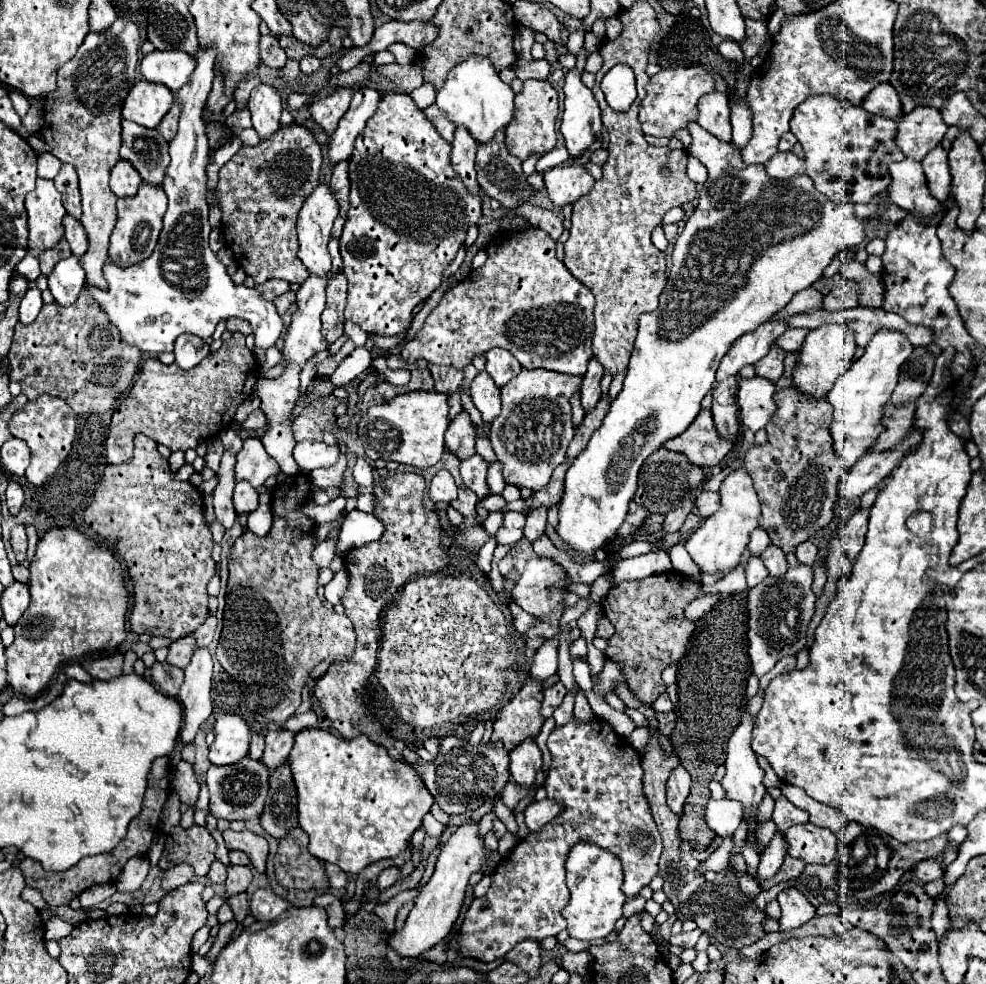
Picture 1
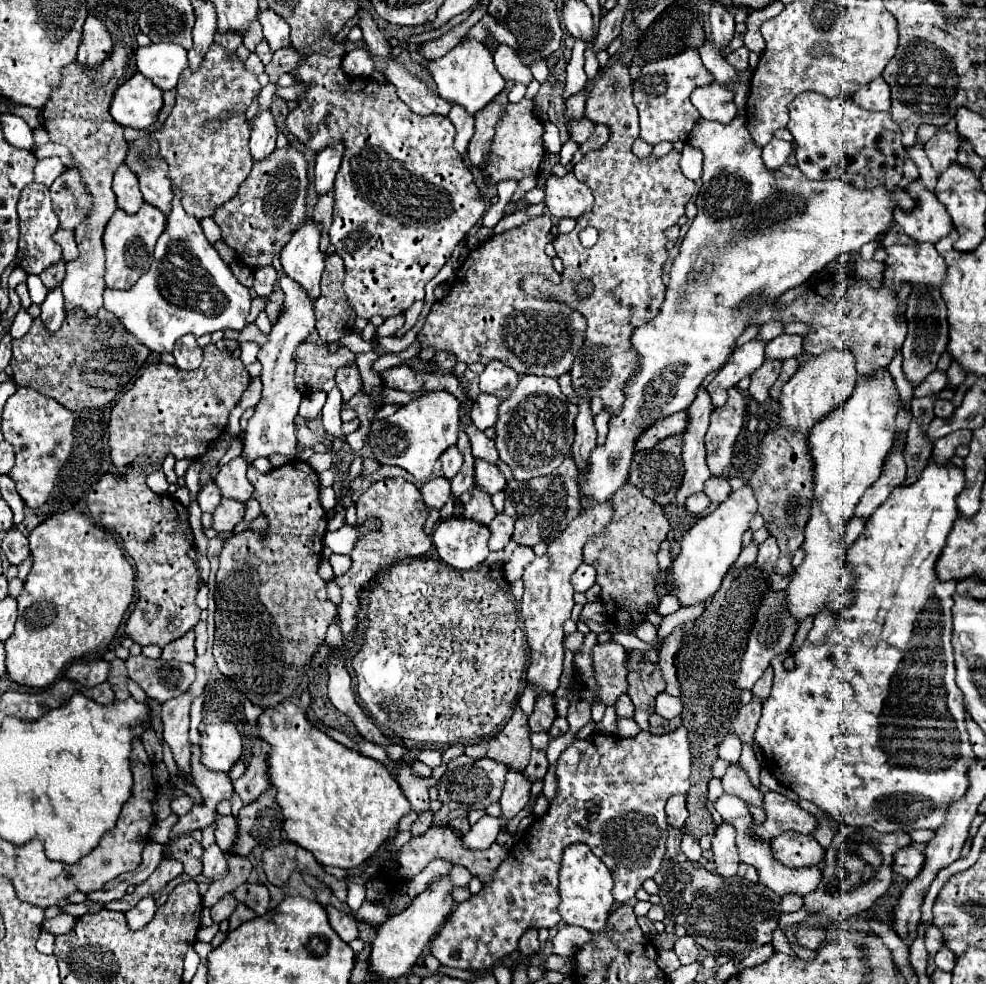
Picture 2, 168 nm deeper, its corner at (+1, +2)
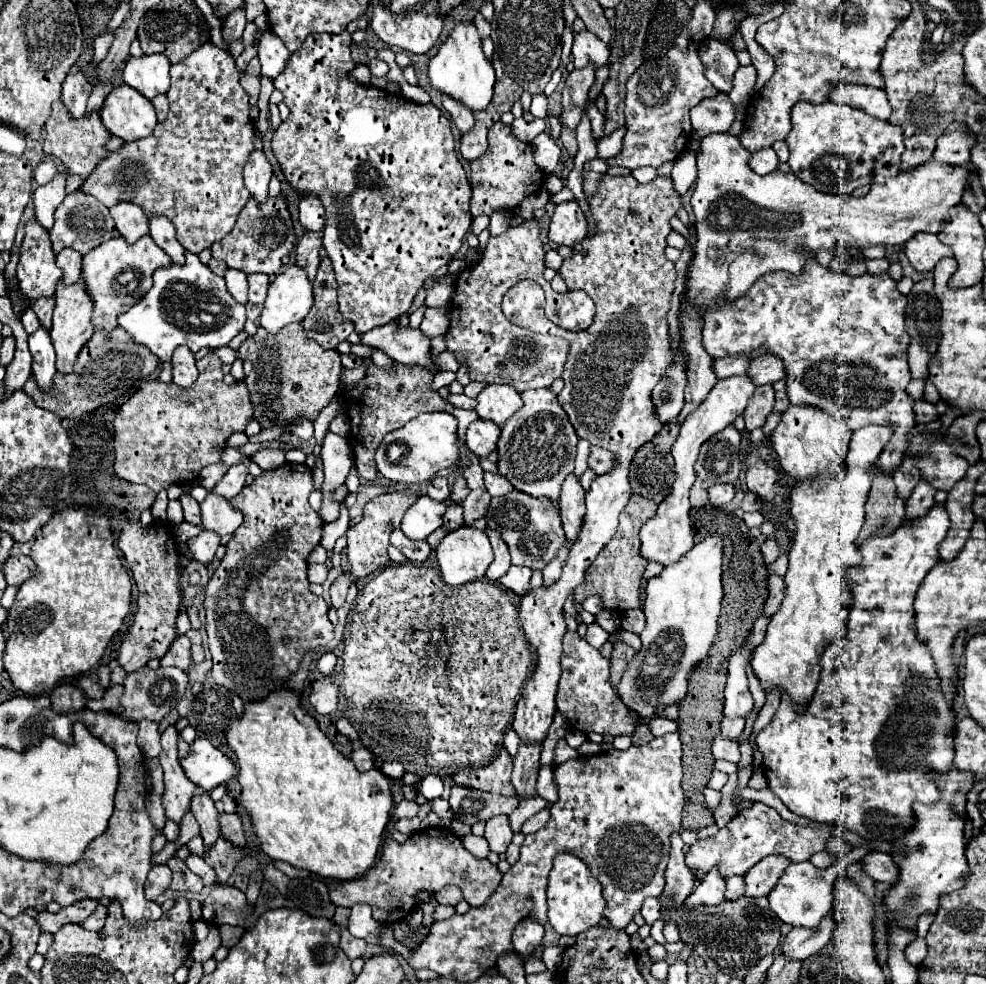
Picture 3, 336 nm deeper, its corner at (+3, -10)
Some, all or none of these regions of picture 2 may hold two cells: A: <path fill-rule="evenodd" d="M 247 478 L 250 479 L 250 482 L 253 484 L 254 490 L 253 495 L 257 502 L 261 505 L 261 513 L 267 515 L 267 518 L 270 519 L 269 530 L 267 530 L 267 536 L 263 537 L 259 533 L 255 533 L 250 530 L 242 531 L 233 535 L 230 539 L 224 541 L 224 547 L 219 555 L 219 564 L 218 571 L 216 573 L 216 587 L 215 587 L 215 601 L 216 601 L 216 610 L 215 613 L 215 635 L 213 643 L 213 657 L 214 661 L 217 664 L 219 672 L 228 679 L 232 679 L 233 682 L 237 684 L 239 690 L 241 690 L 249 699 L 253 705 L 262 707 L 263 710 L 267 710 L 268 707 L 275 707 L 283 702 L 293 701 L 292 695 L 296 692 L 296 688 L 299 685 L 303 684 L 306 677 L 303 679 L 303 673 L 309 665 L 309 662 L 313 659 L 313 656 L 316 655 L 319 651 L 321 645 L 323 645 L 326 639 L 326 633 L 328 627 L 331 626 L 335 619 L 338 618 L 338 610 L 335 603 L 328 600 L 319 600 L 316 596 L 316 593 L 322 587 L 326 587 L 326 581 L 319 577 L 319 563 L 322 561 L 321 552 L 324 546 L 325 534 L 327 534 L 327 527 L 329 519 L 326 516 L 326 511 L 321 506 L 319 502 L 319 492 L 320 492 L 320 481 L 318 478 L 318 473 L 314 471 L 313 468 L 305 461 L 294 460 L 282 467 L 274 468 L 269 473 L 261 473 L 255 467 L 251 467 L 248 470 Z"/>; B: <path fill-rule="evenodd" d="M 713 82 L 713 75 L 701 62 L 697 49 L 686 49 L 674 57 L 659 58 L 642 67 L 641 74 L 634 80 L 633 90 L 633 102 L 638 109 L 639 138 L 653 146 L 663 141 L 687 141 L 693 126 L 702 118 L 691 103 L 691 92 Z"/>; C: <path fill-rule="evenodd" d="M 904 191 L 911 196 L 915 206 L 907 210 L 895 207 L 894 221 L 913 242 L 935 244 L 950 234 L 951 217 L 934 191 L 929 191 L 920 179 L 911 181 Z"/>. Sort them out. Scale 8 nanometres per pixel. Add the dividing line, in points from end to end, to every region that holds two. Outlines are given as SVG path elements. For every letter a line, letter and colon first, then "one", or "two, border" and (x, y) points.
A: one
B: one
C: one

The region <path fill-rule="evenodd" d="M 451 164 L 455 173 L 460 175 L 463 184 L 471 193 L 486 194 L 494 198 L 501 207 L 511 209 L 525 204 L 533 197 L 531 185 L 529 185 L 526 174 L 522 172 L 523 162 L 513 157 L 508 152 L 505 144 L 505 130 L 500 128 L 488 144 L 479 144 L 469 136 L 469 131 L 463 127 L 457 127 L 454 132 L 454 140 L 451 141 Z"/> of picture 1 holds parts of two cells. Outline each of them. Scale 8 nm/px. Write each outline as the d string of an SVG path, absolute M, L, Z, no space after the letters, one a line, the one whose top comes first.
M457 127L454 132L454 140L451 141L451 164L455 173L460 175L463 184L471 193L482 194L475 171L477 144L477 141L469 136L466 128Z
M503 128L496 132L495 137L492 137L488 144L478 143L476 147L475 171L482 193L499 201L501 207L511 210L528 202L533 197L533 191L531 190L531 185L526 181L526 174L522 172L522 164L523 162L513 157L511 152L508 152Z

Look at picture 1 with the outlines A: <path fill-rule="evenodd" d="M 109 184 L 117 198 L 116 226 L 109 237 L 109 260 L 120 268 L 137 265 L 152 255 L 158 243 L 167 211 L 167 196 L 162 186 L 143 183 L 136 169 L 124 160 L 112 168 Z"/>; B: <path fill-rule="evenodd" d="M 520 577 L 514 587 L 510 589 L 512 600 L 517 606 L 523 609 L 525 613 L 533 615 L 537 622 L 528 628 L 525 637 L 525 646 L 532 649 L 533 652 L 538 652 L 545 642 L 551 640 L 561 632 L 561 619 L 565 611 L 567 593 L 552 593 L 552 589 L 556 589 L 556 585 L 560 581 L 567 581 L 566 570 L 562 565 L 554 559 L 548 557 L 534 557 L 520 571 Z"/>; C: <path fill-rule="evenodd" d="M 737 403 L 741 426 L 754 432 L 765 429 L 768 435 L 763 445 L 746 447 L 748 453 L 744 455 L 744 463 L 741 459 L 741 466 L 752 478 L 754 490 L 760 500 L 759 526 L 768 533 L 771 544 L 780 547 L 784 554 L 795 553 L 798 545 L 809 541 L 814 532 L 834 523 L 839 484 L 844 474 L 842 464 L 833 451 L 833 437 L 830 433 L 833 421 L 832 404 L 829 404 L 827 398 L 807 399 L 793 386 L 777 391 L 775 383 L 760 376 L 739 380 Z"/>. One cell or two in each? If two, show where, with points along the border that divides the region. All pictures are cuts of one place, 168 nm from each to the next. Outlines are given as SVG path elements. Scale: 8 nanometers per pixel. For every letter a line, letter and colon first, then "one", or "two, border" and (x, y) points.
A: two, border (141, 181), (133, 195), (117, 198)
B: one
C: two, border (777, 391), (774, 394), (775, 411), (764, 425), (765, 428)

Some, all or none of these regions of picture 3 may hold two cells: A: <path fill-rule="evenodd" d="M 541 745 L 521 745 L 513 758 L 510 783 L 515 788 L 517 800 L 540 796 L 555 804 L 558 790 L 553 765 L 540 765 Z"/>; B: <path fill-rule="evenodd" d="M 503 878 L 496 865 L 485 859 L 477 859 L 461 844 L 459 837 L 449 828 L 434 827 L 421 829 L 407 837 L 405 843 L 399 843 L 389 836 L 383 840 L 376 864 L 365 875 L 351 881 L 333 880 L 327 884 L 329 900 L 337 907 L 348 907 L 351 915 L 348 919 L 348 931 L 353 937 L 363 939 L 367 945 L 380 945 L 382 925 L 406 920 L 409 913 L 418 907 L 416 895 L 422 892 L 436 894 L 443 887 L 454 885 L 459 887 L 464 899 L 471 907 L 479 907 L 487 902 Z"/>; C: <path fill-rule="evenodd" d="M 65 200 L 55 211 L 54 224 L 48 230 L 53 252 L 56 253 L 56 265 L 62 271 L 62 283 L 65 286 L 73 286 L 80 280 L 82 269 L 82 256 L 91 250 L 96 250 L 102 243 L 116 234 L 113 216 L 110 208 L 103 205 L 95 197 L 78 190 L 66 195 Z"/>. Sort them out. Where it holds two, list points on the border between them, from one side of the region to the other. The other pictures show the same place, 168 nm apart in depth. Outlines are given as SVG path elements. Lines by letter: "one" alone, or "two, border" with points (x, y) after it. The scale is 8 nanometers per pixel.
A: two, border (542, 766), (538, 770), (535, 784), (538, 795)
B: two, border (349, 907), (357, 903), (366, 903), (371, 908), (372, 916), (382, 924)
C: two, border (56, 254), (62, 249), (69, 247), (77, 250), (82, 255)

